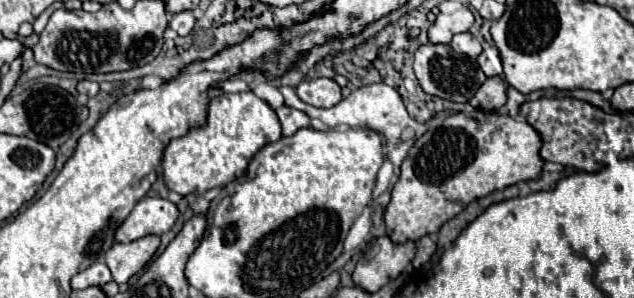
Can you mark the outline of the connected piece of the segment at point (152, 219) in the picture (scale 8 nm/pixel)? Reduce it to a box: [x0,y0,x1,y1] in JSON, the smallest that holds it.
[116,198,180,242]

